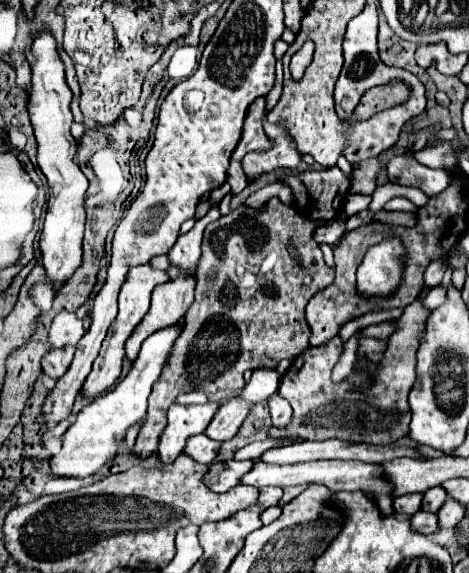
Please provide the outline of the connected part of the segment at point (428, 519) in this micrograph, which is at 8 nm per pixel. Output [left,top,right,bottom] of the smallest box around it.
[411,511,439,535]

